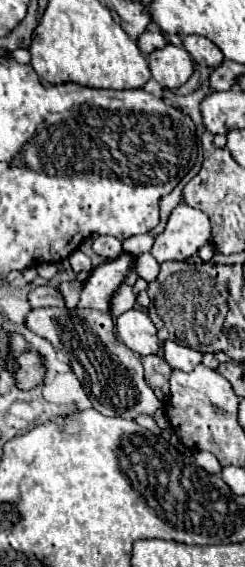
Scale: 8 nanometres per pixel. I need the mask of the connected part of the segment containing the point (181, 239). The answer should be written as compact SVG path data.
M180 203L170 219L166 229L154 239L150 255L158 261L184 261L210 243L210 221L200 211L186 203Z

